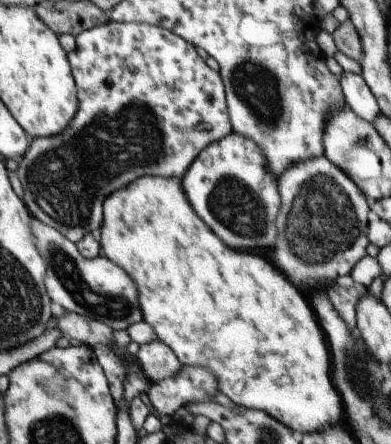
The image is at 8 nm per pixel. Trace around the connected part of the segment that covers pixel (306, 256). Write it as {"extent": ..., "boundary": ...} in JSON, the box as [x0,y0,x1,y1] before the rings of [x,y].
{"extent":[270,154,370,291],"boundary":[[[324,154],[318,157],[313,157],[308,160],[297,161],[296,164],[290,164],[285,172],[281,173],[277,181],[277,190],[281,197],[281,204],[277,215],[277,228],[278,233],[274,247],[270,249],[272,259],[276,263],[276,267],[298,288],[301,289],[305,286],[314,287],[316,291],[326,290],[330,285],[336,283],[336,279],[340,275],[350,274],[354,266],[367,255],[366,247],[368,247],[368,219],[369,217],[369,204],[370,201],[365,196],[365,193],[346,175],[339,167],[336,167]]]}

